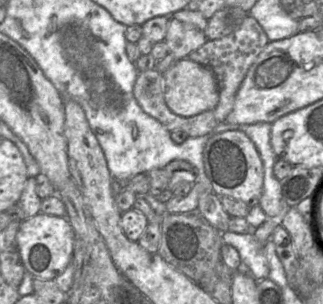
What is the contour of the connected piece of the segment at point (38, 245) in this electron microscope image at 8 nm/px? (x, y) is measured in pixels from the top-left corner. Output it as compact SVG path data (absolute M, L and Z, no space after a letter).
M38 213L21 222L16 234L16 244L25 269L34 278L55 280L72 261L75 233L66 217Z

